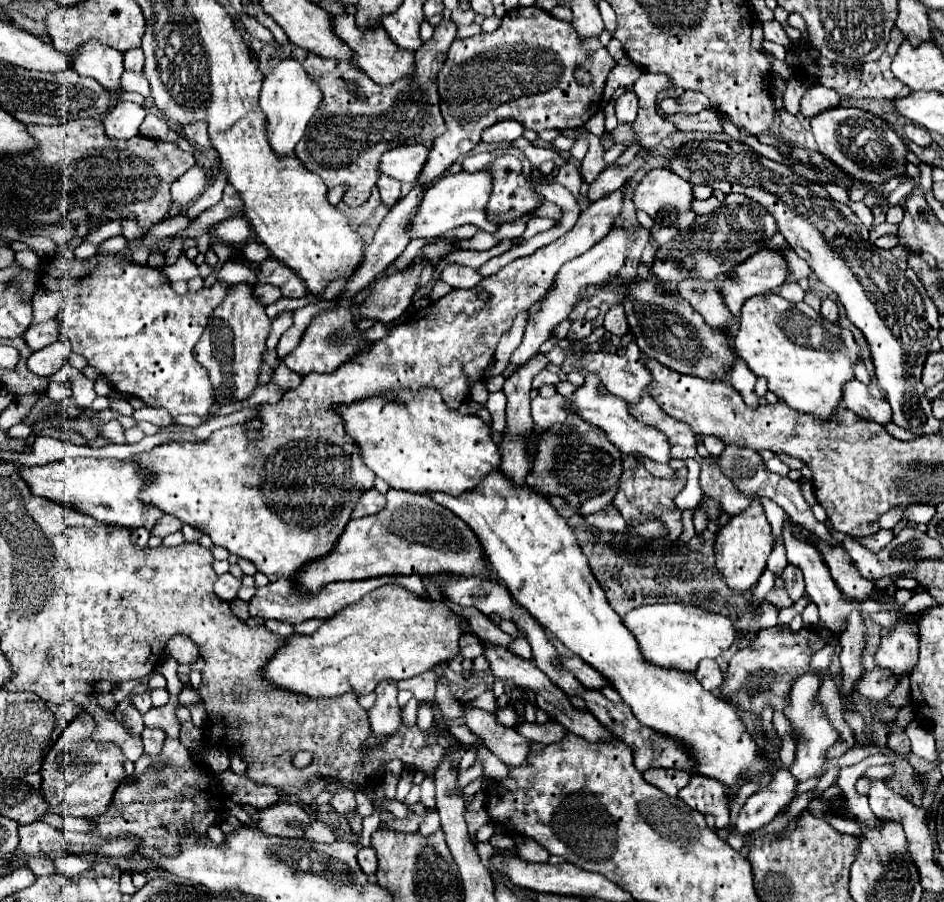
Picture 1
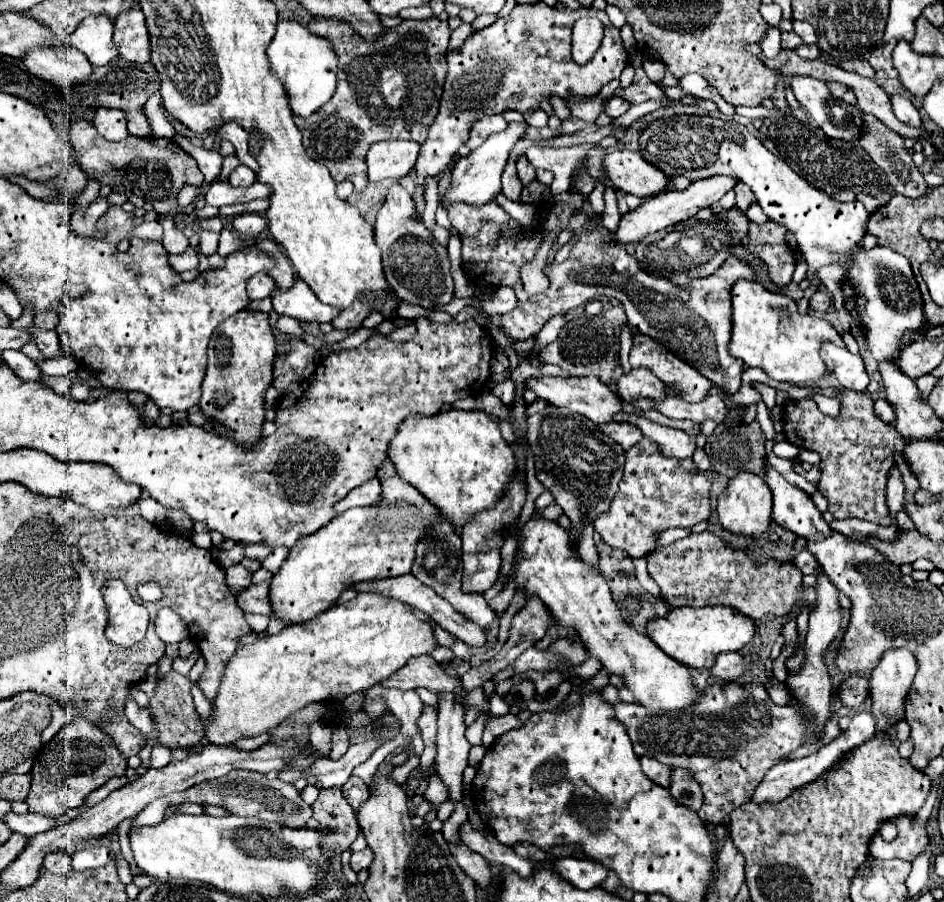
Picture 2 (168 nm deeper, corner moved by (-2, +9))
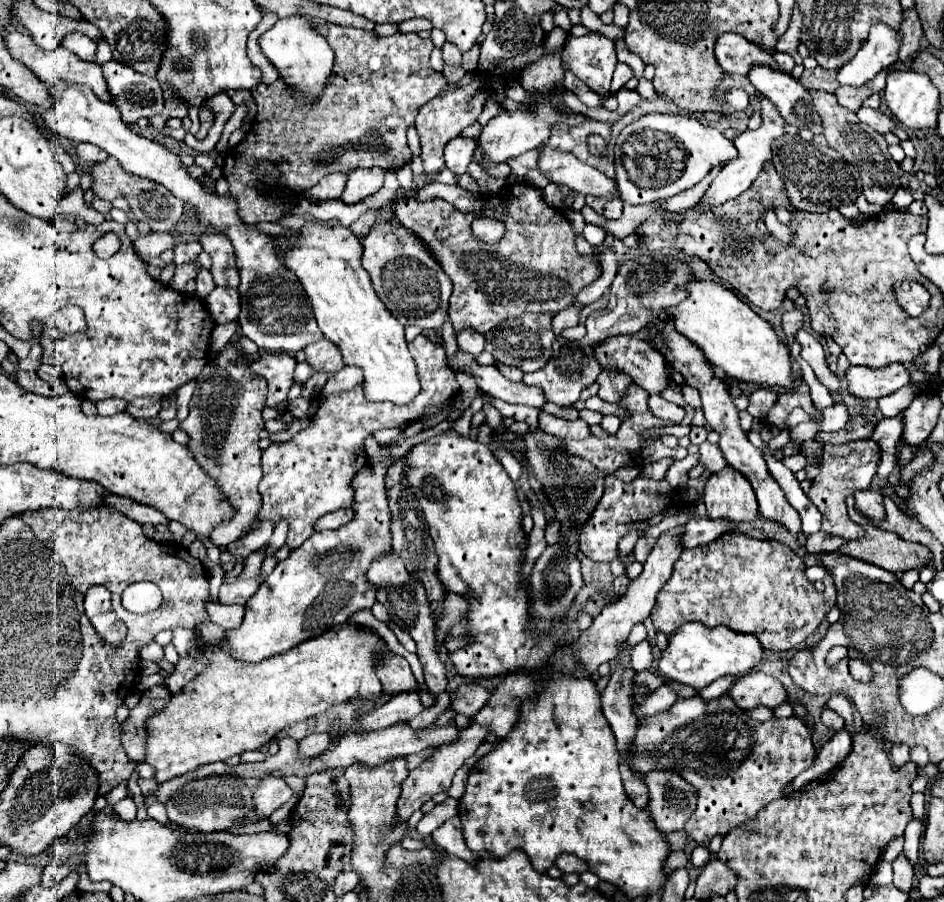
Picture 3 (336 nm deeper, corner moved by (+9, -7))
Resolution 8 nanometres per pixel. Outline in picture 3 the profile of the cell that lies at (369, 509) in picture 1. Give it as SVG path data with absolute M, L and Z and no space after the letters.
M353 508L335 510L335 512L329 512L329 514L325 514L323 518L319 518L319 520L315 522L315 530L317 530L317 532L321 532L321 530L335 530L335 528L339 528L339 526L343 526L343 524L349 524L353 518L355 518Z

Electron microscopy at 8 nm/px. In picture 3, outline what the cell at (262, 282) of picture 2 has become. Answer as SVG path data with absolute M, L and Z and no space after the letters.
M217 286L209 296L207 296L207 308L211 316L215 318L217 324L237 320L237 314L241 312L241 296L237 288L223 288Z

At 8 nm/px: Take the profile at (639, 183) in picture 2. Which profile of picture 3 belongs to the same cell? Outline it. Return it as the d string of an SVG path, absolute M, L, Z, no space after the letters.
M541 148L539 170L551 182L565 184L567 188L577 190L581 194L621 198L615 178L605 176L597 168L591 168L589 164L577 160L577 156L573 154L553 150L553 148Z

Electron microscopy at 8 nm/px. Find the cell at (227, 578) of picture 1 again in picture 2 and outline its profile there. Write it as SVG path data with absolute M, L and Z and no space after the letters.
M236 564L226 570L226 584L238 586L238 588L248 588L252 584L252 572L246 570L242 564Z

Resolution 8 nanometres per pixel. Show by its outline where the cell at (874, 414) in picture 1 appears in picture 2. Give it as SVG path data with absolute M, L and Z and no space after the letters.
M824 342L820 348L820 356L824 364L828 364L828 370L836 376L842 388L864 392L870 378L864 370L862 358L858 354L850 354L848 348L840 348L834 344Z

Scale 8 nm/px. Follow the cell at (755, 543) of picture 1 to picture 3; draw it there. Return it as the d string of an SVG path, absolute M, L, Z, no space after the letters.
M731 466L725 472L709 476L703 502L711 520L729 520L733 524L749 524L759 512L755 492L747 484L747 478Z

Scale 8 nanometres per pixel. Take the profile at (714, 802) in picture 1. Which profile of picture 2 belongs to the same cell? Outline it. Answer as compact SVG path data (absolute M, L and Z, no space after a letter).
M674 768L672 770L672 784L668 788L672 798L692 810L698 810L702 806L702 790L700 784L694 780L694 776L688 770Z

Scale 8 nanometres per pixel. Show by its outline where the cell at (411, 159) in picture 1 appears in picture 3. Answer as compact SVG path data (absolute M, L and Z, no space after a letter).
M357 168L349 174L349 180L347 180L347 186L343 190L343 196L341 200L345 204L357 204L361 200L365 200L367 196L375 194L377 190L383 188L383 182L385 182L385 172L383 168Z

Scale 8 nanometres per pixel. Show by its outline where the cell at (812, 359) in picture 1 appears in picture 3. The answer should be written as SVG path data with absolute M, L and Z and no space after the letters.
M693 280L689 290L691 294L685 302L667 308L665 312L675 320L675 328L705 352L709 364L721 368L729 378L745 384L775 390L789 390L793 386L789 346L781 342L767 320L755 314L749 304L717 282Z

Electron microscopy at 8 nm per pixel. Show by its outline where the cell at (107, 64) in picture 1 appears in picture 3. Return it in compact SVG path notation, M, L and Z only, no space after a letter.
M79 32L67 34L67 36L63 38L63 46L65 46L67 50L71 50L73 54L77 54L81 60L85 60L85 62L95 62L97 44L95 44L89 36L79 34Z

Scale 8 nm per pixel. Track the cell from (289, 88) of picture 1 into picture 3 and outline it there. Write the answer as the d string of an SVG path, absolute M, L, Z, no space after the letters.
M289 16L275 22L273 28L269 28L265 34L259 36L261 52L267 56L267 60L275 66L279 78L285 82L289 90L301 92L305 102L317 102L323 94L325 86L331 80L333 74L333 62L335 54L329 48L327 40L315 32L313 26L309 26L301 16Z

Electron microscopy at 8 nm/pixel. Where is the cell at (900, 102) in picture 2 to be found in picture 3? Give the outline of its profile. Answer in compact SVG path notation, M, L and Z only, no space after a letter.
M859 108L859 112L857 112L857 116L859 116L859 120L861 122L865 122L865 124L869 124L871 128L875 128L879 134L889 134L889 132L893 132L895 128L897 128L897 124L887 116L887 114L883 114L881 110L873 110L873 108Z

